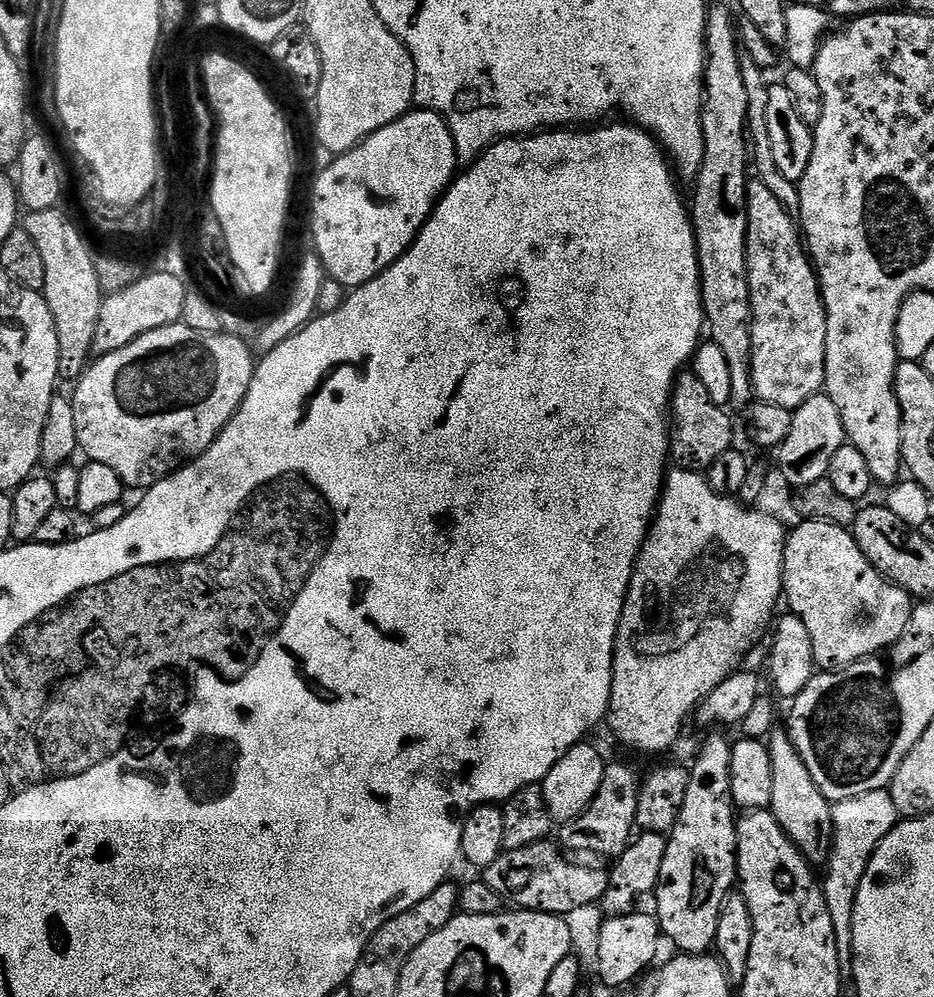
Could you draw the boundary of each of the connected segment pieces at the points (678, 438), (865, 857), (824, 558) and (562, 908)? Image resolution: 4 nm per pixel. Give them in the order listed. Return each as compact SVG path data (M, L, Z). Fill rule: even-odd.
M681 371L672 388L670 405L670 456L675 467L704 474L722 454L733 451L732 420L724 412L727 411L710 398L695 372Z
M888 788L870 790L870 794L858 794L858 798L846 798L832 804L832 853L828 855L828 873L822 876L822 884L836 931L841 973L848 974L852 970L852 915L862 874L866 874L866 866L882 838L894 830L900 819L900 812L894 806L894 798Z
M804 520L787 533L782 596L792 607L791 615L806 622L820 670L835 670L891 648L902 638L914 607L908 591L887 580L864 557L849 529L825 520Z
M552 842L531 844L522 850L501 852L489 868L483 869L484 883L498 894L501 901L510 903L526 912L552 912L555 916L567 917L568 912L588 908L592 903L603 901L608 885L608 872L596 868L579 868L567 864L556 853L557 845ZM556 847L556 848L555 848Z

